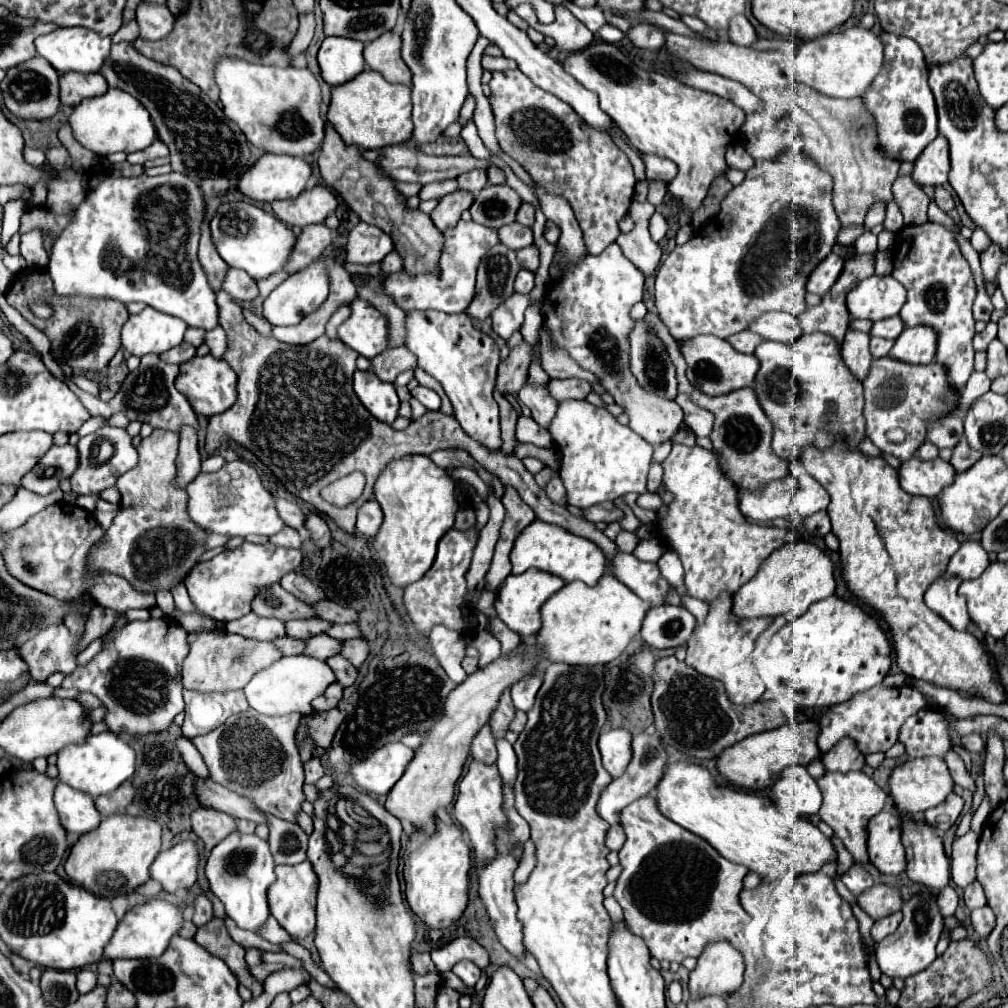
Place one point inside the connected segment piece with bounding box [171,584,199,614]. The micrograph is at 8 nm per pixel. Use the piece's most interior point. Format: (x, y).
(182, 602)

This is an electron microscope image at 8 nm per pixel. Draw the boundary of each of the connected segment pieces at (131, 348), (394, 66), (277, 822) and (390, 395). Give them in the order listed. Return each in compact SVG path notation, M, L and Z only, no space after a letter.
M145 308L129 316L121 328L121 346L127 354L163 354L183 342L187 324L175 316L167 316L155 308Z
M385 32L363 50L365 62L371 70L379 72L389 82L401 82L411 86L411 70L401 58L401 36Z
M265 814L269 826L269 846L275 858L275 864L299 864L305 860L307 834L299 824L287 822L283 818Z
M371 370L367 372L355 372L353 382L355 394L363 402L363 406L377 418L387 424L393 424L399 412L399 398L395 392L395 386L389 382L379 380Z

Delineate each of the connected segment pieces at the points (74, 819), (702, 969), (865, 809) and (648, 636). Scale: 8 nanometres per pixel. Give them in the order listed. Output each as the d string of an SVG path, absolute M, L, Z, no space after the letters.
M59 782L55 788L55 808L61 826L73 834L85 834L99 826L101 816L95 810L95 802L85 792L73 790L71 786Z
M713 942L689 972L689 1000L735 992L743 982L743 956L729 942Z
M851 770L851 772L825 772L817 780L821 792L823 792L823 806L819 810L819 816L823 822L827 822L835 836L841 838L845 848L851 852L851 856L859 862L867 862L867 834L865 824L869 818L879 814L885 808L887 792L881 790L871 776L867 776L863 770Z
M655 606L645 614L641 638L651 648L679 648L687 642L697 620L685 606Z

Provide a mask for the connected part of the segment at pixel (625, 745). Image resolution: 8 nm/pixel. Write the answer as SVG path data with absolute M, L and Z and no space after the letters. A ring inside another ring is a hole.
M615 728L615 730L609 730L609 732L603 732L599 736L599 750L601 750L601 756L603 756L603 768L613 776L613 778L619 778L633 752L631 752L631 734L623 728Z

